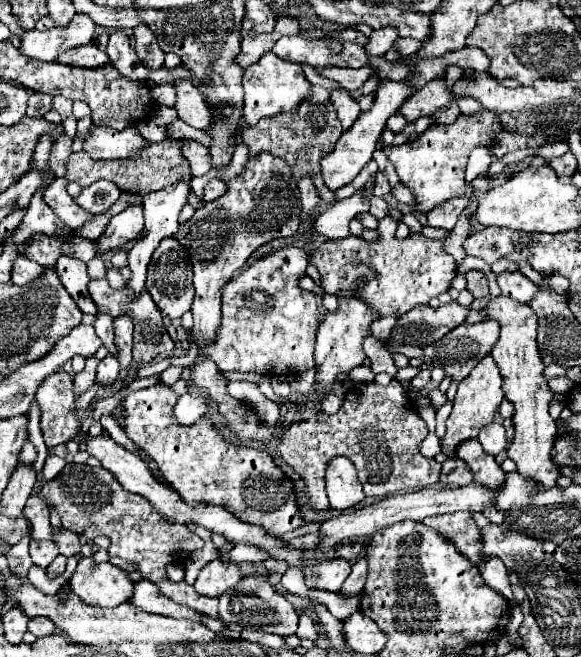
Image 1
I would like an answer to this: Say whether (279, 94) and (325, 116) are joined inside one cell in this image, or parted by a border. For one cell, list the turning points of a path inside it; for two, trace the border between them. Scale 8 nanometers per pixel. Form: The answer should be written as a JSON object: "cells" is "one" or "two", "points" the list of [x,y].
{"cells":"two","points":[[244,126],[255,126],[260,120],[276,117],[278,114],[297,112],[300,104],[311,94],[313,86]]}

